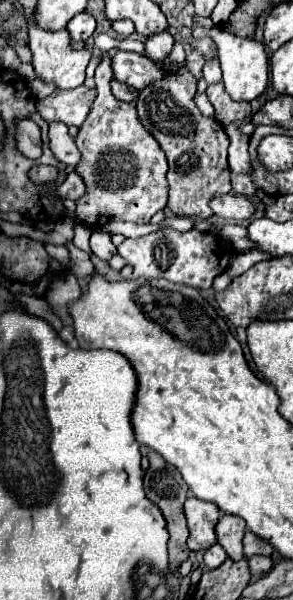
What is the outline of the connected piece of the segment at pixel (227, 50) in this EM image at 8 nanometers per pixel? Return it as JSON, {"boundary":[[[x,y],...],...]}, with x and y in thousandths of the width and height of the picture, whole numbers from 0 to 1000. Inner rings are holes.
{"boundary":[[[686,43],[659,47],[659,60],[672,65],[730,63],[730,70],[744,77],[744,97],[758,107],[758,120],[765,120],[771,153],[785,157],[792,167],[867,167],[901,153],[901,147],[915,140],[915,90],[908,90],[908,80],[894,70],[881,70],[867,63],[799,60],[792,53],[758,50],[758,47],[713,50]]]}

